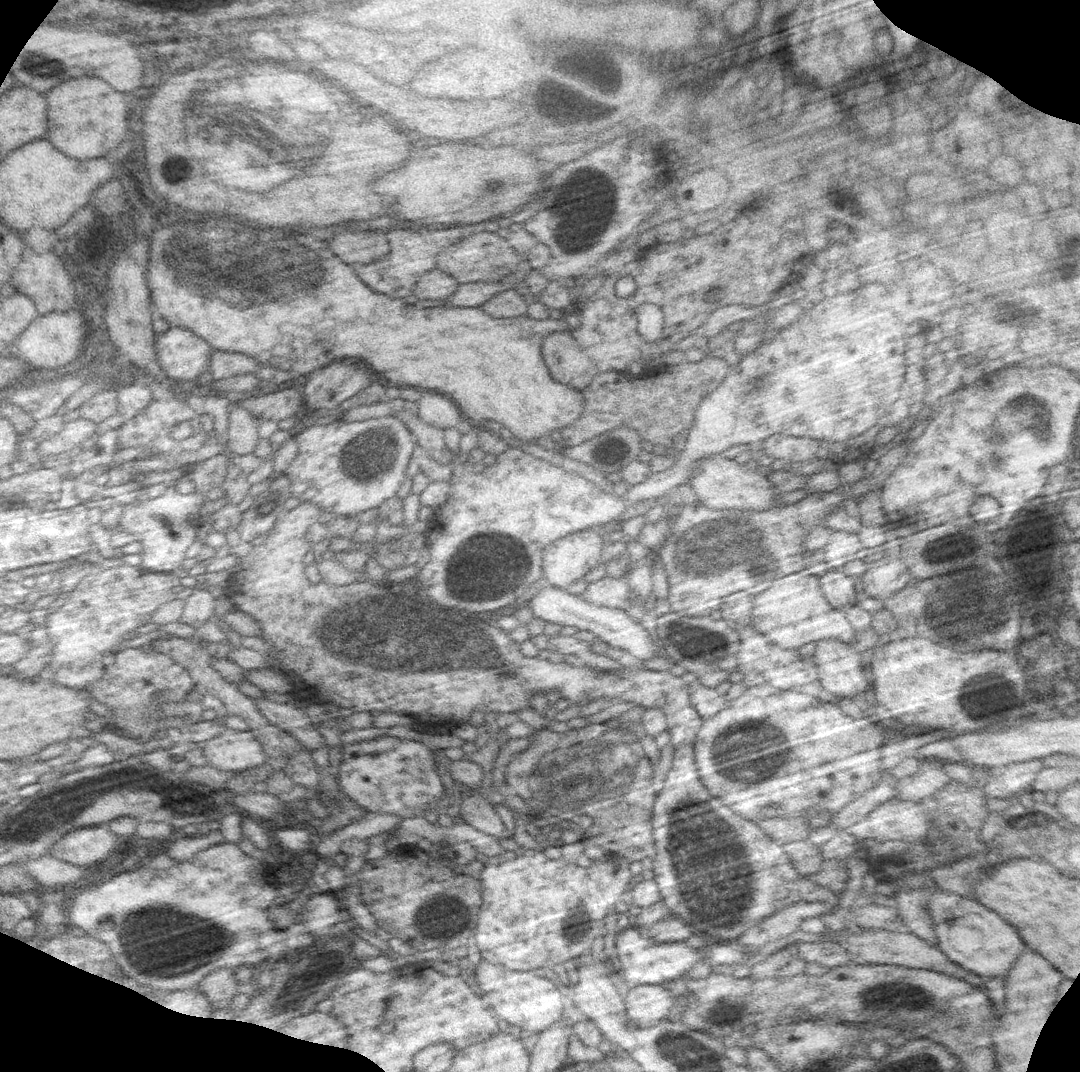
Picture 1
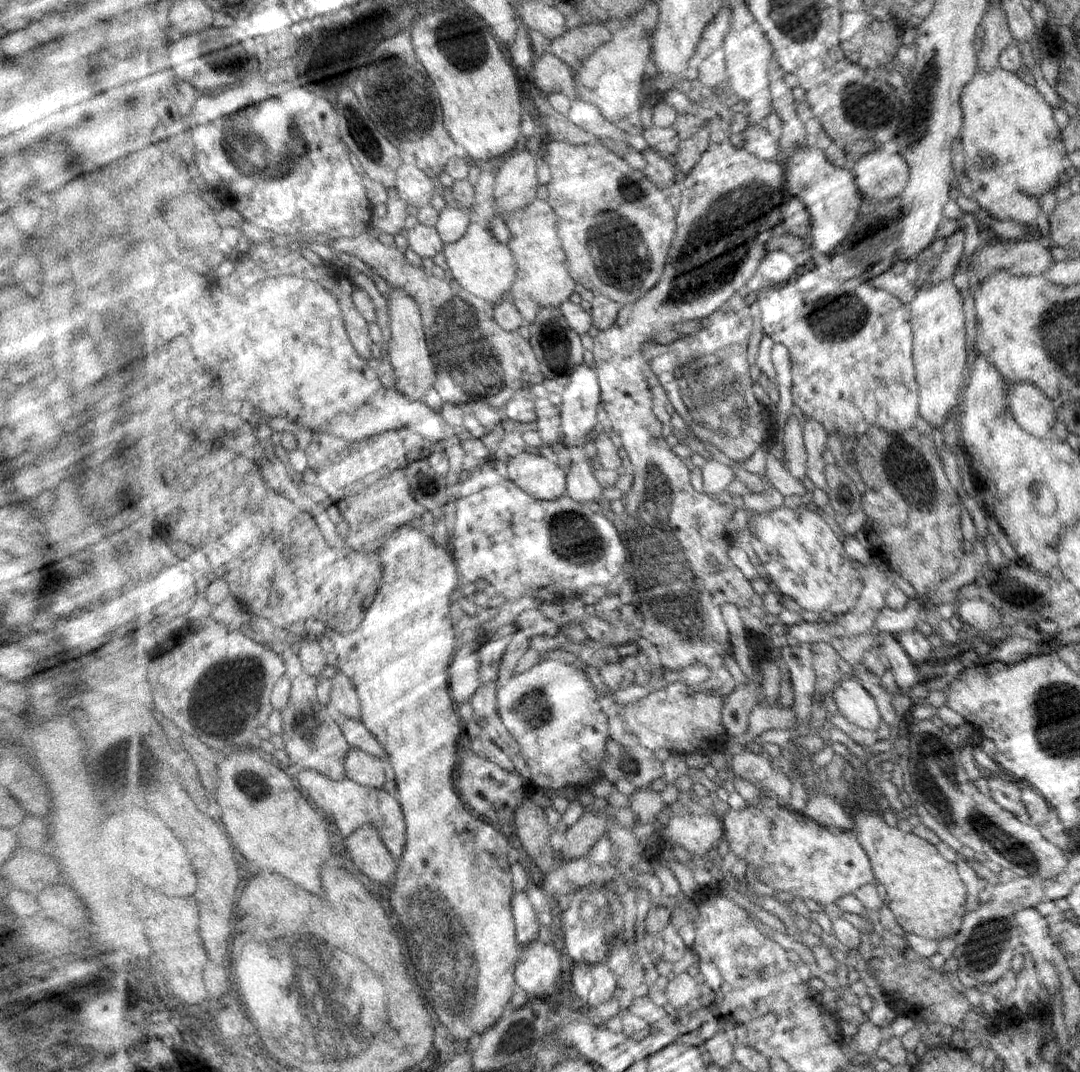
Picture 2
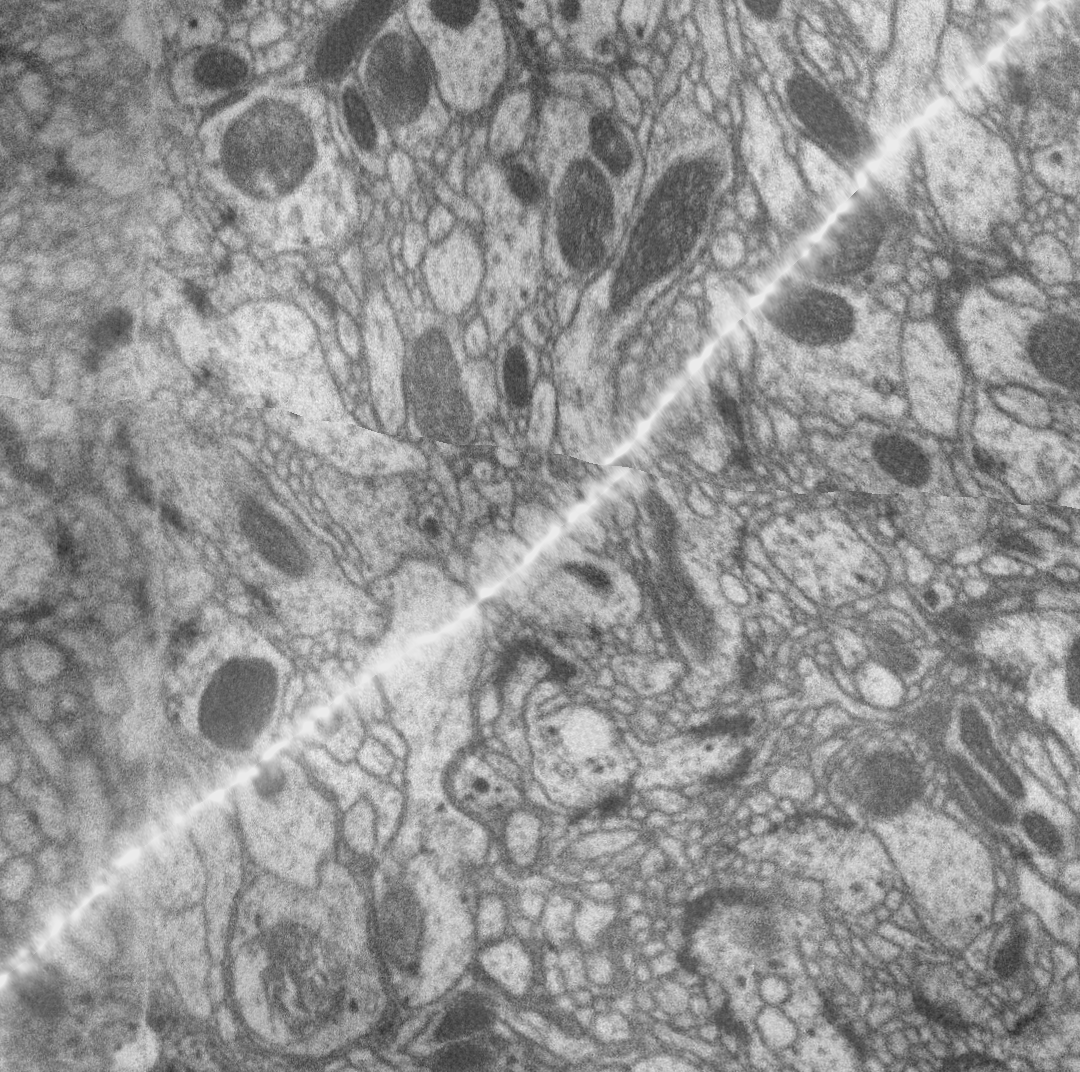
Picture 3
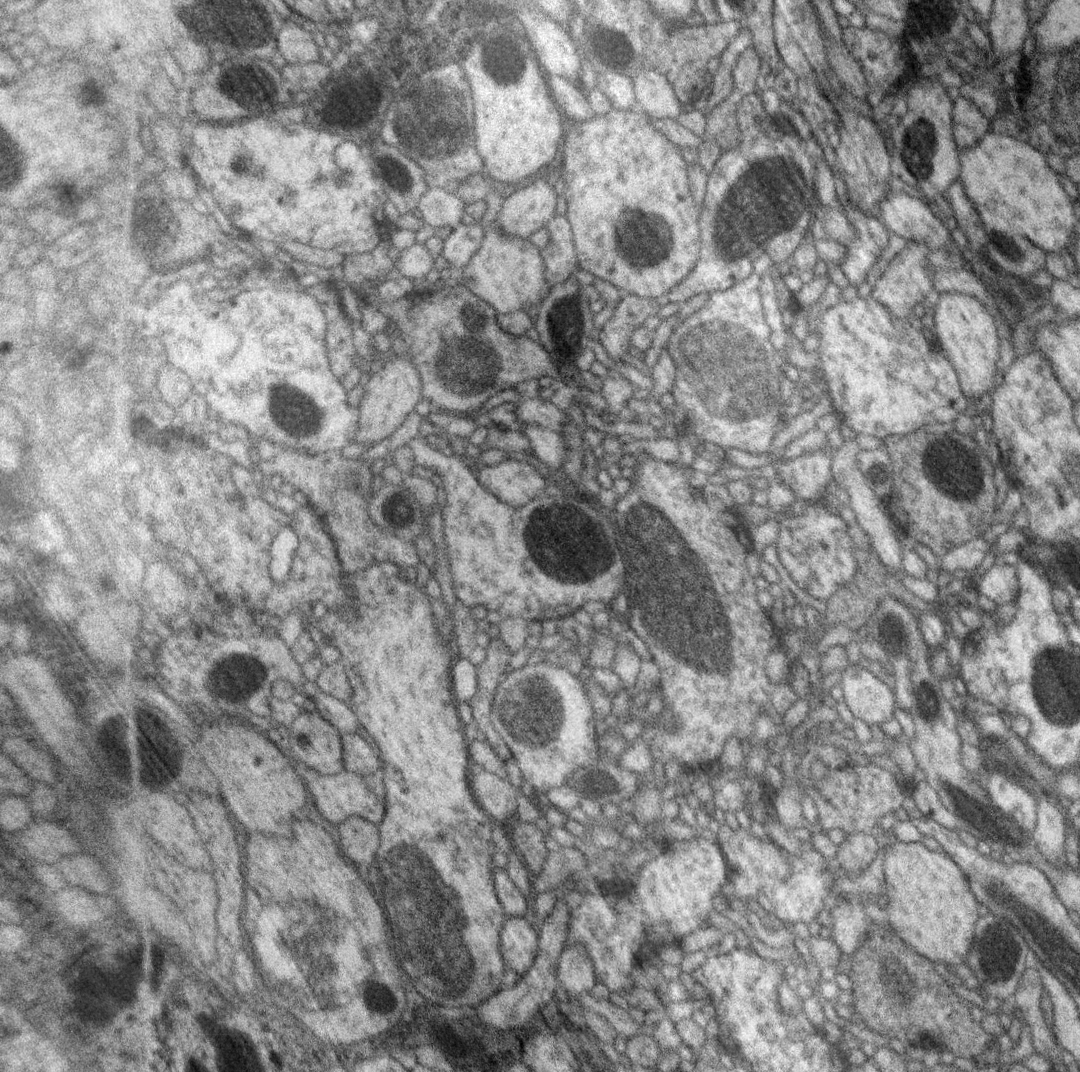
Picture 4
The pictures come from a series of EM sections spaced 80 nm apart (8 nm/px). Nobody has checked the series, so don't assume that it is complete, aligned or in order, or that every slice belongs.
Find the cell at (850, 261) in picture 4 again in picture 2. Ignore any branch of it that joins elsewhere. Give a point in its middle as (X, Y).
(836, 209)

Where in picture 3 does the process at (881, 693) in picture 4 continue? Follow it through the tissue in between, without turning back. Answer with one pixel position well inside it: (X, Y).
(880, 687)

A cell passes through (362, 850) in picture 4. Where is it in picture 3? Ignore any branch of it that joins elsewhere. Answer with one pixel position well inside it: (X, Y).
(359, 826)

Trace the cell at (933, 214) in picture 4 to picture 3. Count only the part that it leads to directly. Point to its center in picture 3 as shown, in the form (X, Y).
(826, 176)

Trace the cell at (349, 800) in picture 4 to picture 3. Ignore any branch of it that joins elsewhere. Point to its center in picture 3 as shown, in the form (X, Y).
(351, 785)

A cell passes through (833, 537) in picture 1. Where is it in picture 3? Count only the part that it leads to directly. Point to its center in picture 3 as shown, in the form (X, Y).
(415, 240)

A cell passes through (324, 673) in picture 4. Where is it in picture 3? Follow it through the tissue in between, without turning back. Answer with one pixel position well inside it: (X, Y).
(368, 695)

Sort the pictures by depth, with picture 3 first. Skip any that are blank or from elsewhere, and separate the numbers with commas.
3, 2, 1, 4

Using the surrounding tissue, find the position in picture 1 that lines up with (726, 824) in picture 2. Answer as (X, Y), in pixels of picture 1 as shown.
(162, 572)

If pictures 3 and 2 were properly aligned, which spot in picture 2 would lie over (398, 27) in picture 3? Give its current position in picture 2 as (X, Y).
(397, 49)

